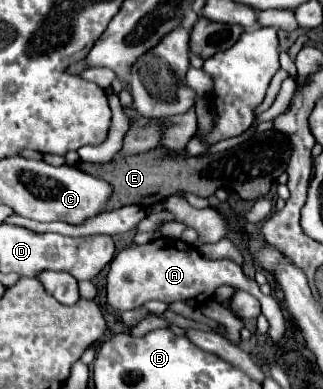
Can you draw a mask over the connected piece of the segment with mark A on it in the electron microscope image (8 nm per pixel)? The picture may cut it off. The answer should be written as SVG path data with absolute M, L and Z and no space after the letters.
M159 237L155 241L149 241L147 245L133 245L119 251L113 261L111 269L107 273L107 299L109 305L117 311L135 309L147 301L191 301L193 305L203 305L213 291L219 285L231 285L239 287L251 295L255 295L261 301L261 311L269 321L269 337L273 341L281 341L287 333L287 319L281 309L281 303L275 295L263 295L259 291L259 285L255 279L249 279L241 265L237 265L231 259L205 259L193 245L183 243L181 239L169 239Z

